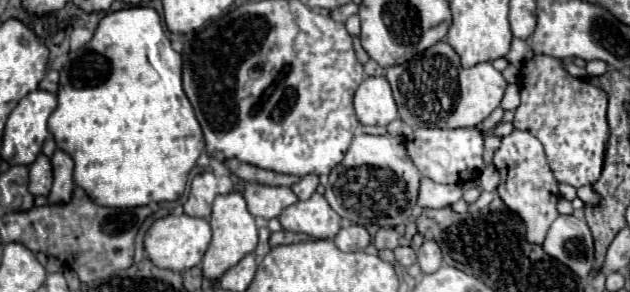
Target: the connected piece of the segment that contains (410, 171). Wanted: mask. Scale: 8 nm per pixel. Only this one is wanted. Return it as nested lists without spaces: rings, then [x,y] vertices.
[[[359,134],[353,138],[345,158],[337,164],[325,186],[325,198],[331,208],[355,224],[377,224],[381,228],[397,228],[405,224],[417,206],[421,174],[407,156],[405,142],[395,136]]]

